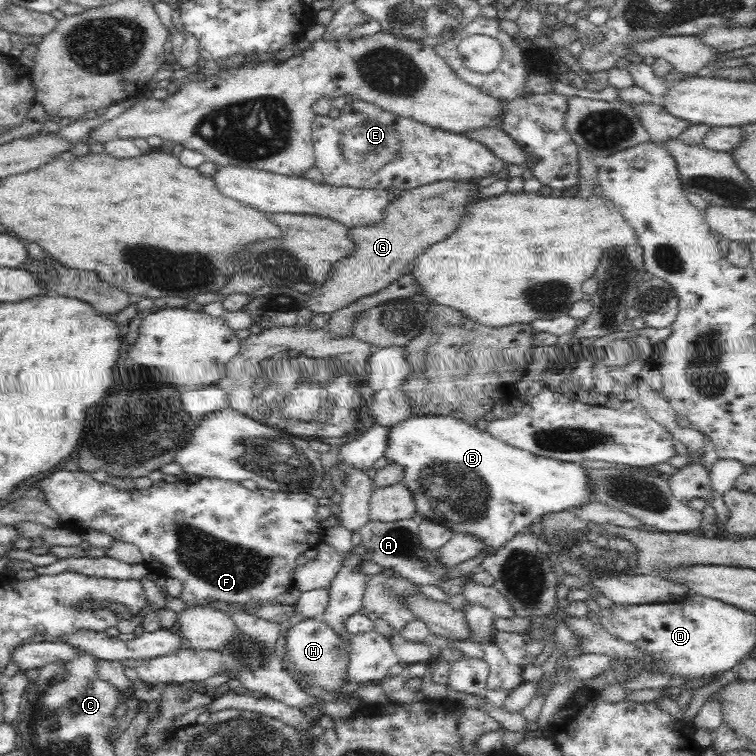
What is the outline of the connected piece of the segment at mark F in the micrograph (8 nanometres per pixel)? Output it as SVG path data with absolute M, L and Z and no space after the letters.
M58 470L51 472L47 477L39 481L33 481L33 494L44 492L45 501L50 505L50 508L56 511L61 518L61 522L65 526L73 528L88 529L92 528L100 532L104 532L122 542L128 542L139 548L142 557L144 558L144 566L149 570L154 568L158 572L162 572L166 578L178 578L178 581L183 585L183 592L179 597L181 602L186 606L210 606L214 604L224 604L235 606L238 604L244 605L250 611L259 609L262 606L267 606L270 601L277 598L281 594L290 591L294 588L292 583L292 574L296 570L296 558L300 554L304 554L310 548L317 548L317 545L323 542L325 529L320 526L319 519L316 517L316 508L319 506L316 502L318 498L310 495L310 493L286 493L282 491L272 491L259 488L255 490L246 489L239 482L228 482L219 478L202 478L196 483L178 482L168 483L166 481L154 481L147 489L136 490L118 490L110 486L106 482L98 482L87 472L68 472L68 470Z

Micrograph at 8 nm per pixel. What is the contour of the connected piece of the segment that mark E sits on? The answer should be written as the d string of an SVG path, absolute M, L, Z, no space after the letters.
M357 98L352 99L352 102L348 100L344 109L341 110L339 118L332 120L328 116L316 116L314 123L312 124L312 139L313 148L315 151L315 166L320 170L323 176L323 182L329 184L330 186L349 186L350 188L366 188L366 189L388 189L395 191L406 191L414 187L420 187L434 182L452 180L456 182L478 182L481 178L486 178L490 174L497 174L505 168L506 165L502 159L496 157L496 154L490 152L488 148L470 138L462 133L452 133L446 130L436 129L432 126L427 126L412 120L410 118L400 117L396 114L388 113L386 110L380 109L380 107L372 104L366 103Z

